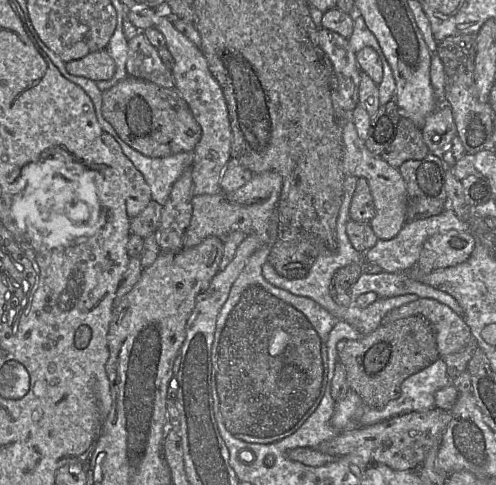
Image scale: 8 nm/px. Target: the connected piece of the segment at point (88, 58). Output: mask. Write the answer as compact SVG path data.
M105 49L65 63L69 74L95 81L110 80L115 73L115 62Z

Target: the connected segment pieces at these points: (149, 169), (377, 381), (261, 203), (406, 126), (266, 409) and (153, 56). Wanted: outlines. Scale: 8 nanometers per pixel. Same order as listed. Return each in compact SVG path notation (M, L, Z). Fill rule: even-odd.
M120 137L116 138L119 140L116 142L124 155L143 175L150 187L152 200L164 206L176 180L186 169L191 169L194 161L193 151L162 158L151 158L132 149Z
M421 315L410 316L384 323L375 331L357 340L337 343L338 360L345 367L350 390L355 391L370 407L381 408L401 395L401 384L409 376L423 370L440 358L436 334L431 323Z
M277 172L254 174L242 187L232 192L221 192L214 195L196 195L192 200L192 218L184 236L184 248L192 248L210 236L221 239L234 231L242 231L246 235L254 235L260 240L260 245L270 245L269 226L274 217L277 203L283 187L283 178Z
M403 116L397 126L394 140L380 157L390 166L399 168L408 160L422 160L430 153L421 132L421 126Z
M260 285L247 288L231 311L219 342L216 389L226 429L249 443L271 444L295 433L317 409L323 393L321 339L308 318Z
M139 32L128 40L127 76L146 80L164 88L174 88L174 78L170 69L162 62L156 49Z

